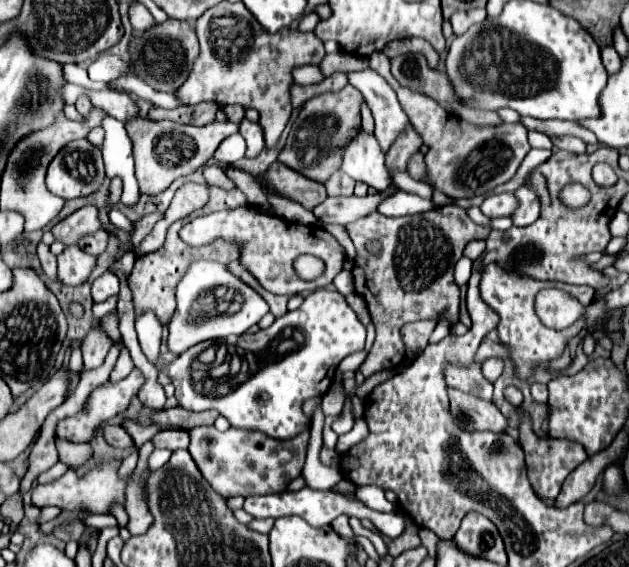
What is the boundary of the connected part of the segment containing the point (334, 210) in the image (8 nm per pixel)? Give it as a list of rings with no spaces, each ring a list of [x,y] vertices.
[[[388,187],[384,193],[374,193],[366,197],[328,197],[322,201],[312,213],[320,223],[336,223],[336,225],[348,225],[372,211],[376,211],[382,197],[394,193],[396,187]]]

